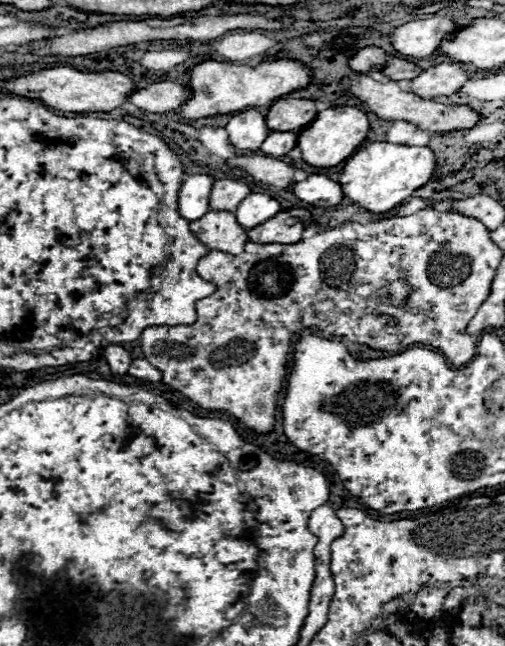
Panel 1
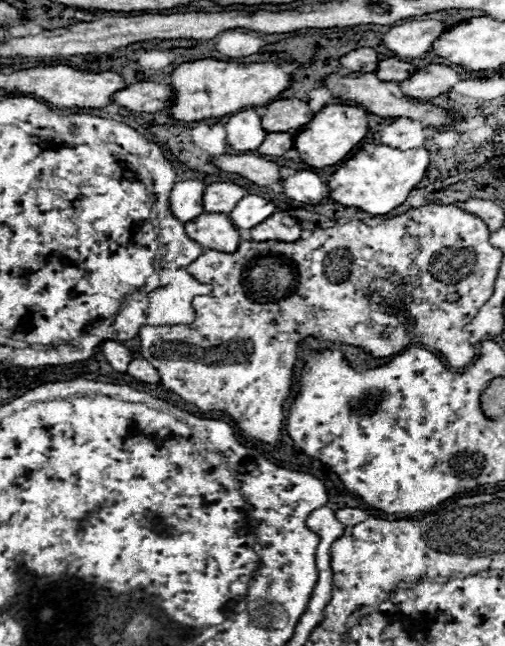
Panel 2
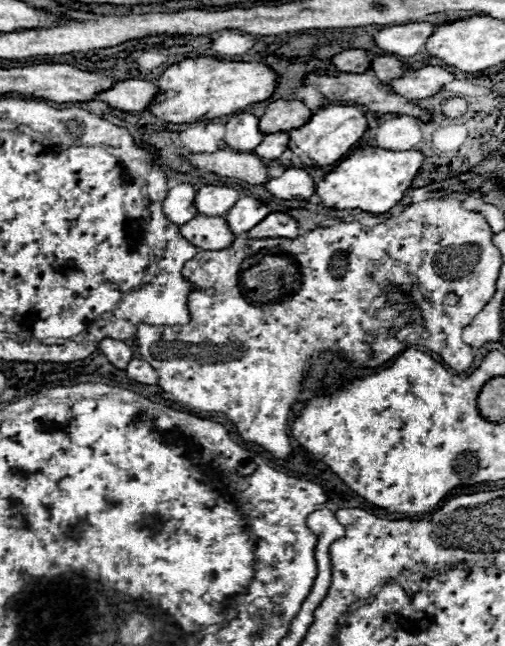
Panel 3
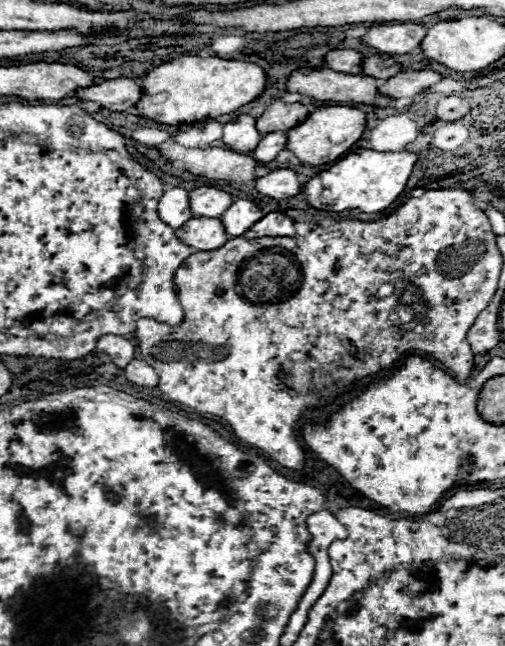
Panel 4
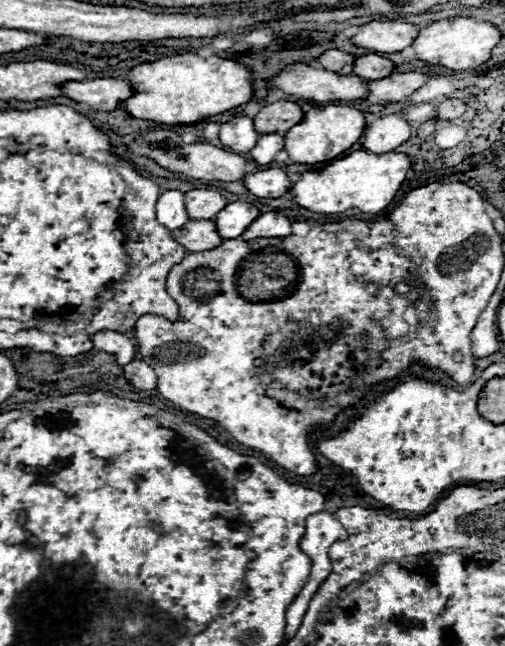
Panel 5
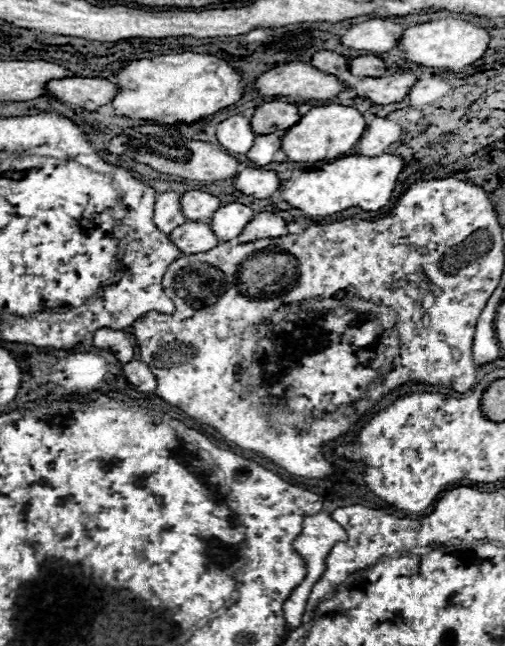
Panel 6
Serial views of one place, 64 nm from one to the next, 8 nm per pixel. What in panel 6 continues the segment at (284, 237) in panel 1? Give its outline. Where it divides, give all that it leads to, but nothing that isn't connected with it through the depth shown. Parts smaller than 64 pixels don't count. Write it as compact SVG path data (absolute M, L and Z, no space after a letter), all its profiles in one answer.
M260 212L248 222L246 230L242 230L242 234L238 236L238 242L246 244L246 242L262 240L262 238L280 238L286 234L288 234L286 222L280 216L272 212Z

